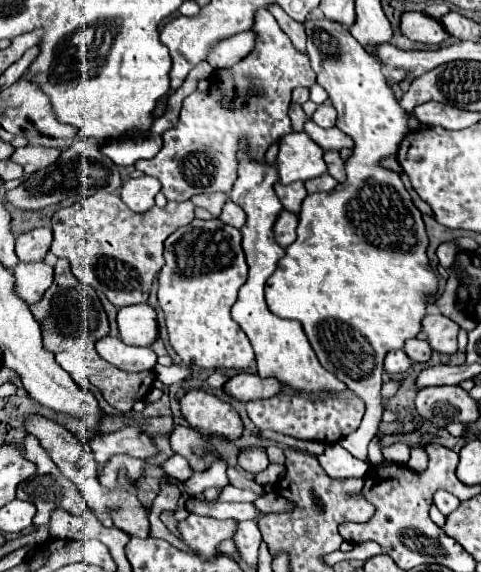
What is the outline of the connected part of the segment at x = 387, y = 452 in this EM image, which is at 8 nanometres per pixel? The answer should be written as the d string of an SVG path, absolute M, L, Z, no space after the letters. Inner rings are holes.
M393 443L389 447L381 447L385 459L409 459L409 447L405 443Z

